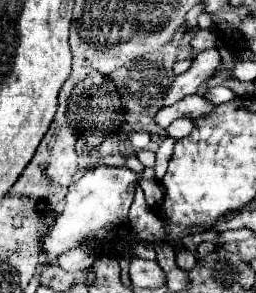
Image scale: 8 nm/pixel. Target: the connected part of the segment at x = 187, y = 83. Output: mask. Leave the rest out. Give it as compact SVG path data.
M207 49L207 51L201 51L193 65L175 77L171 89L167 91L167 97L165 97L165 105L173 105L177 103L179 99L183 99L185 95L191 95L191 93L197 93L199 87L203 87L213 75L215 71L219 69L221 65L221 53L217 49Z

